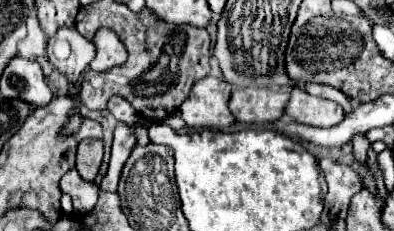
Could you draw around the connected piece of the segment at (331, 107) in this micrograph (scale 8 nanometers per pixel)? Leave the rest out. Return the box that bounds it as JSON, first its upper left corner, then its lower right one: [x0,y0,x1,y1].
[285,86,345,128]

